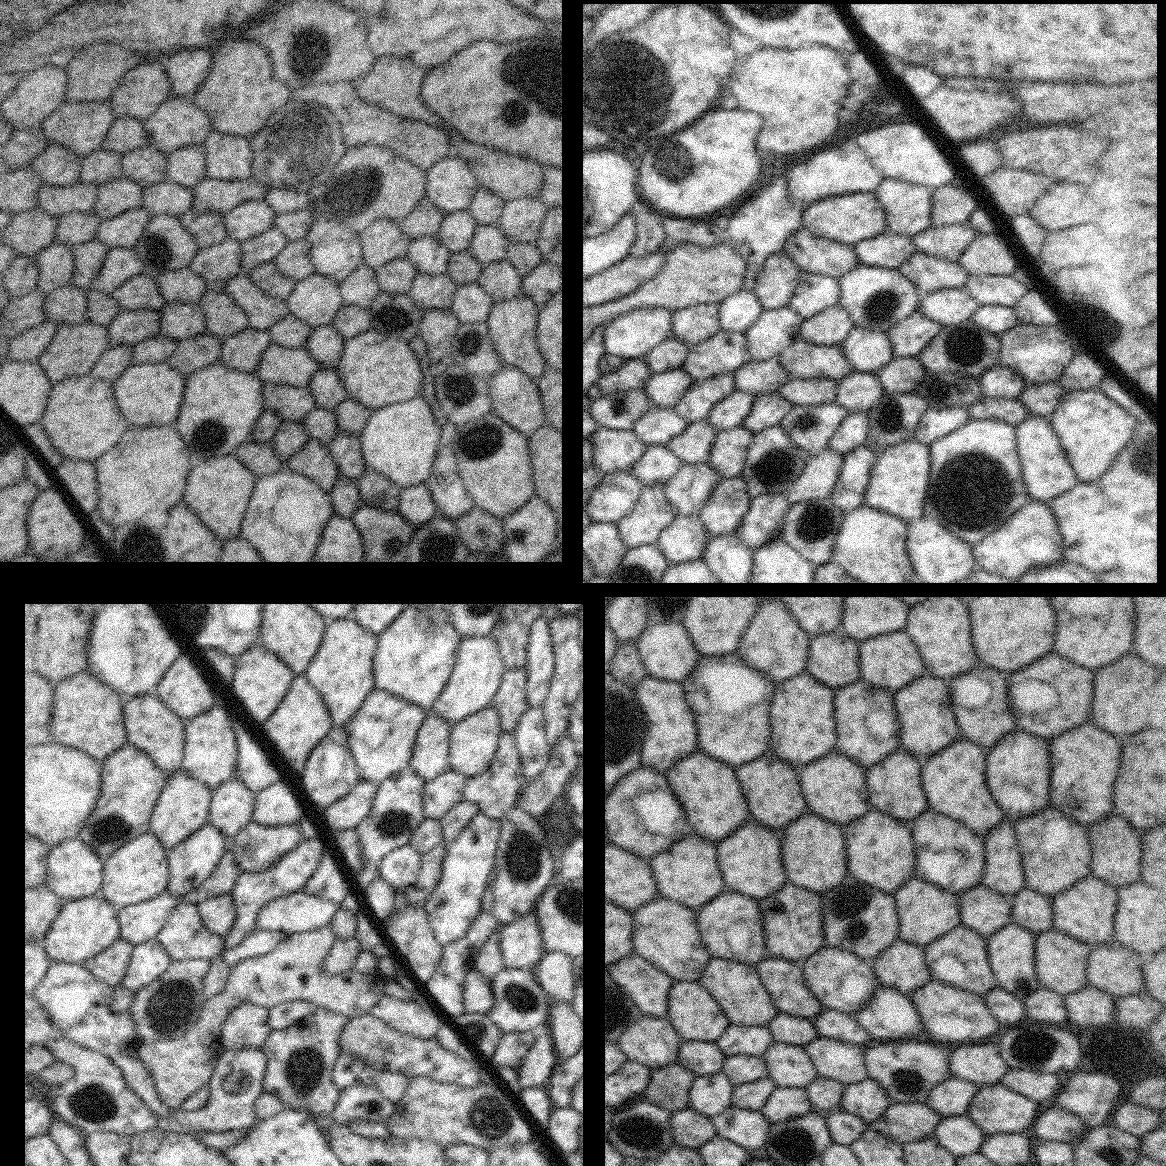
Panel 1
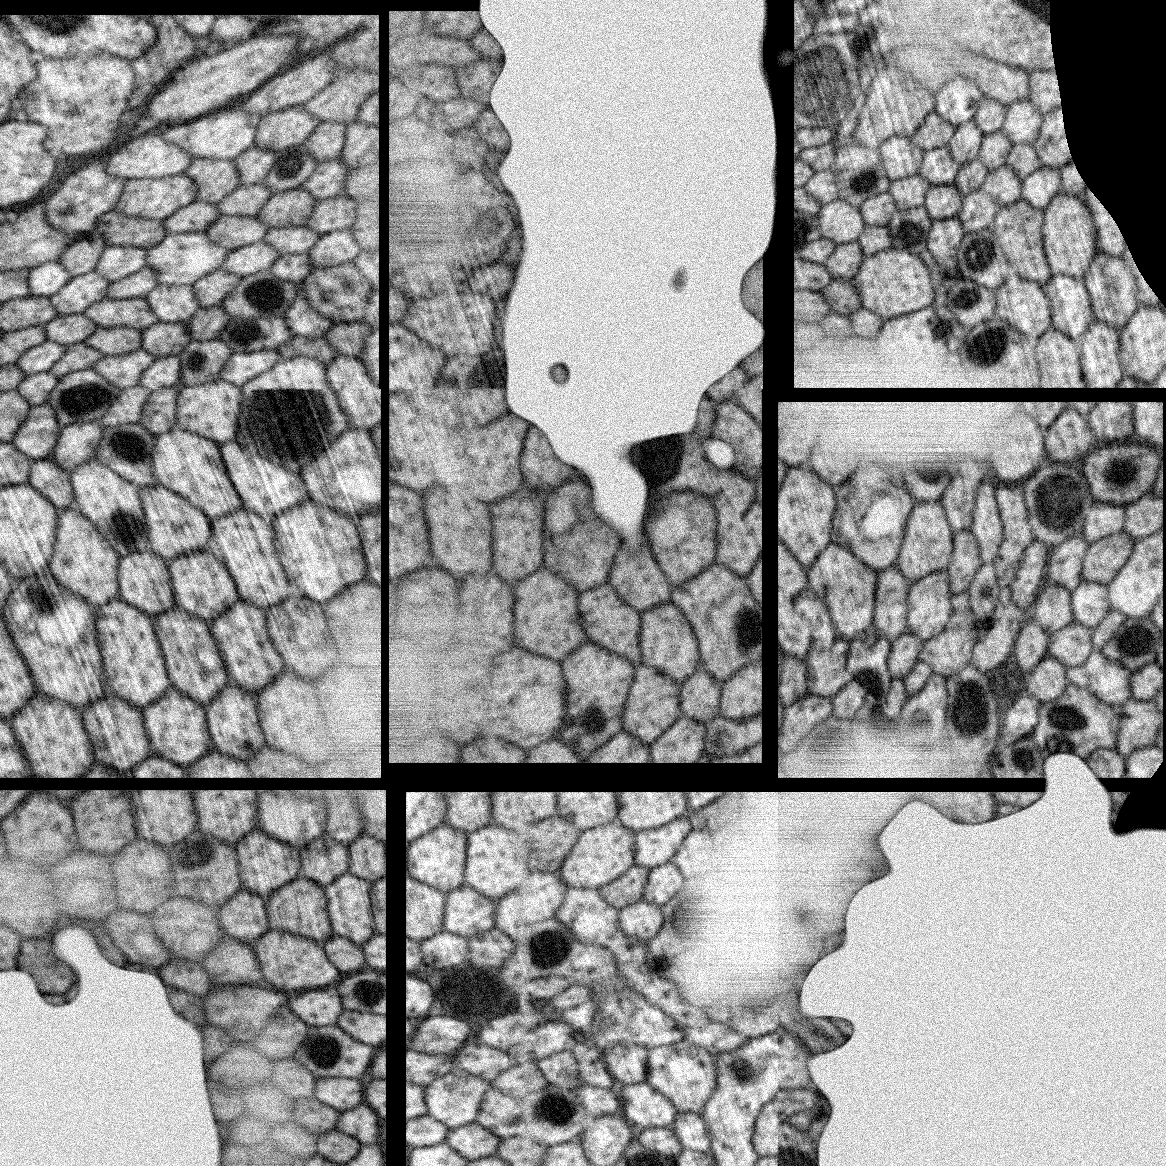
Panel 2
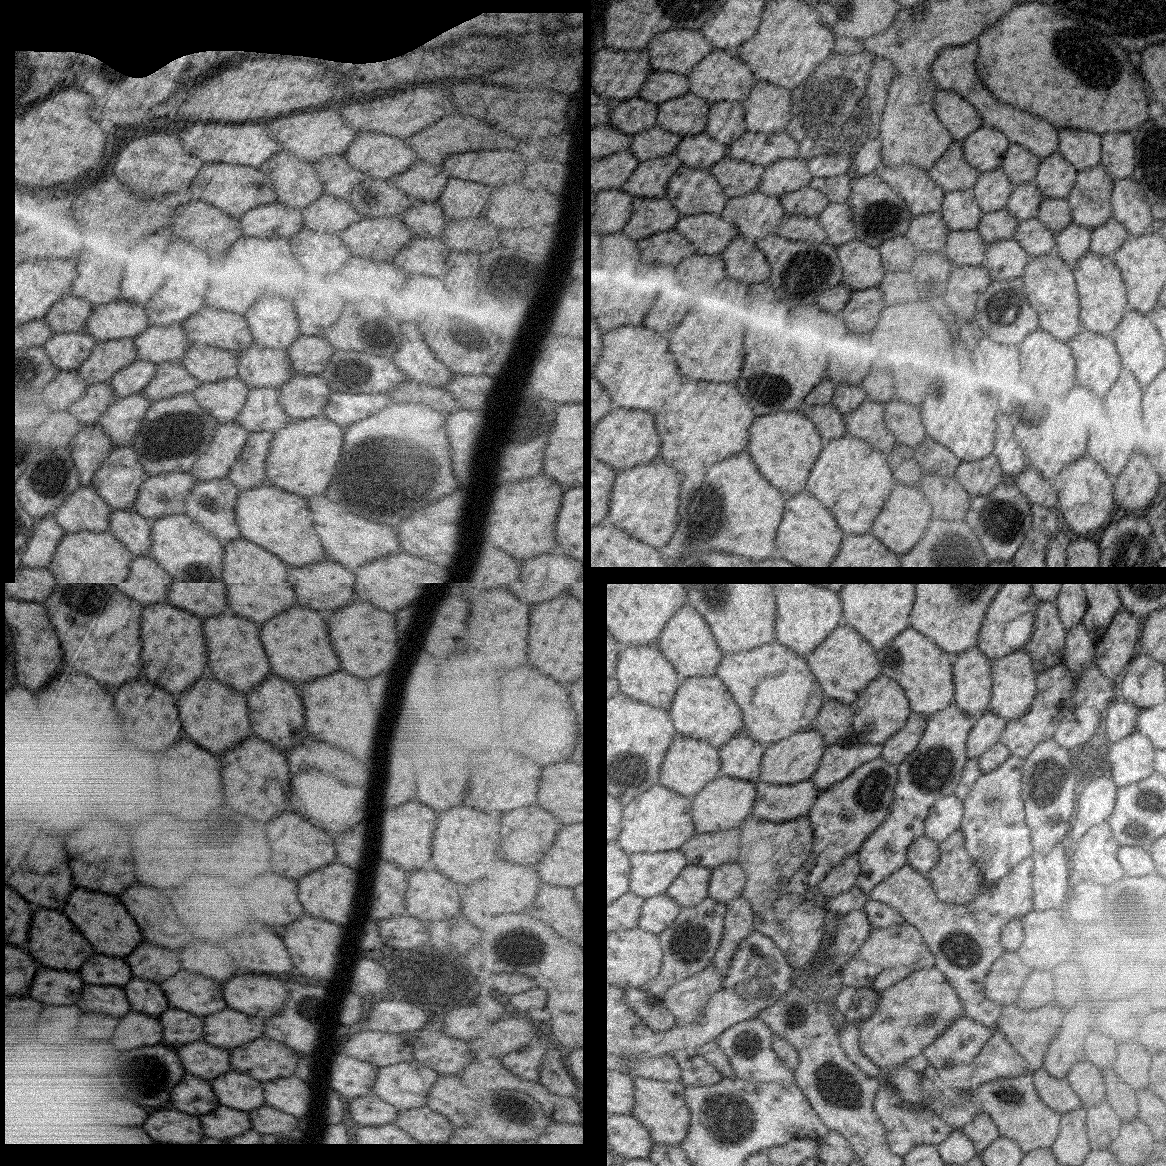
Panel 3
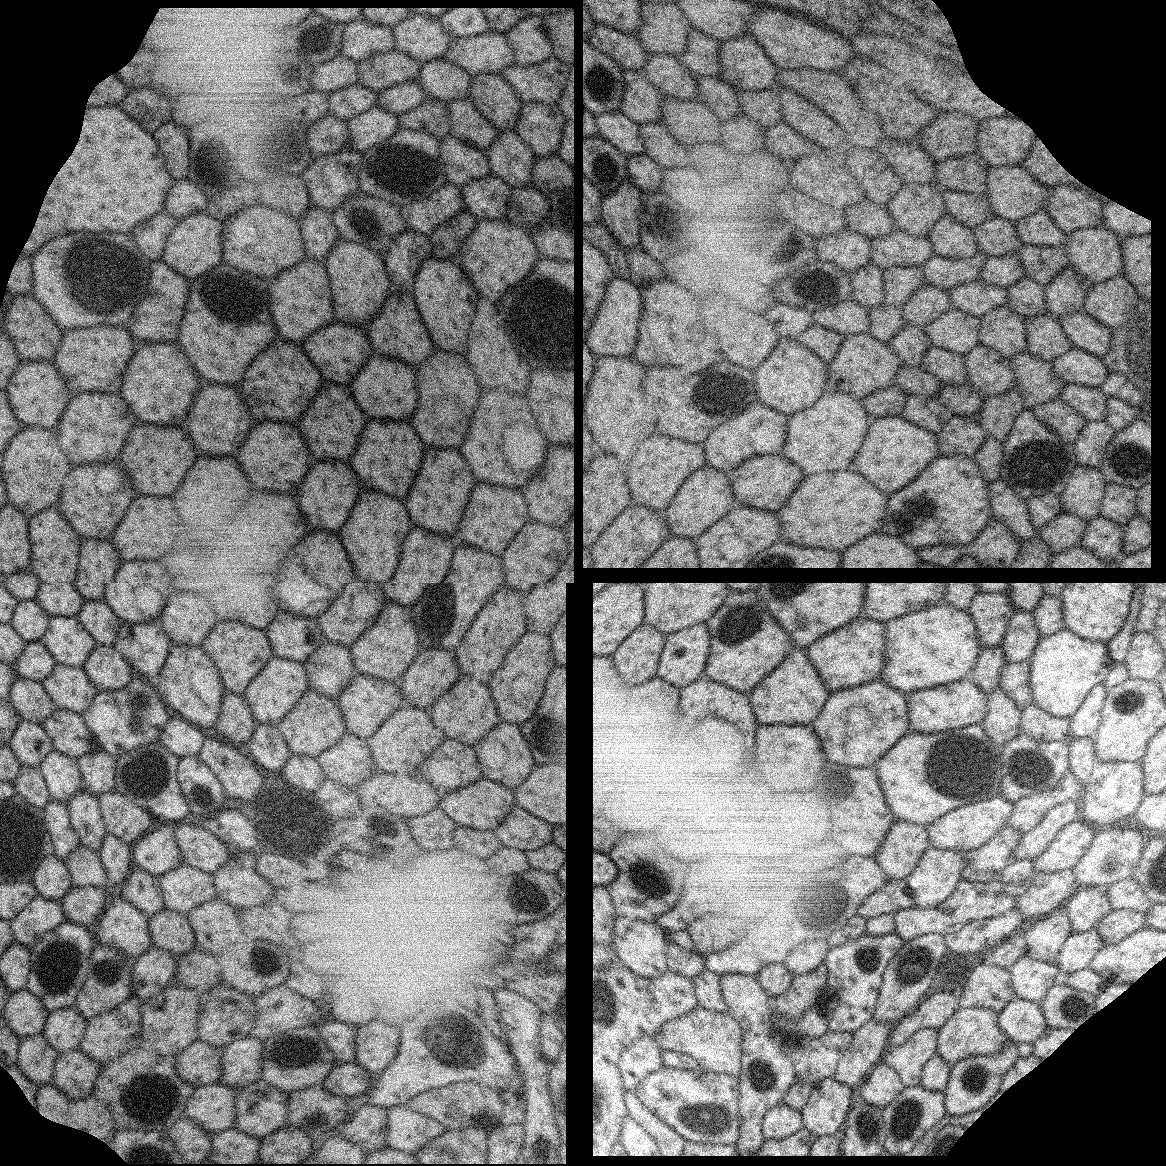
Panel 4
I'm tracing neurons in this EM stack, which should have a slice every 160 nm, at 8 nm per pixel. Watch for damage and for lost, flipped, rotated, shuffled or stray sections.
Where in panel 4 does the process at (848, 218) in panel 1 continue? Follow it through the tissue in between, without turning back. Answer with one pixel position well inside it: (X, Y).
(609, 2)

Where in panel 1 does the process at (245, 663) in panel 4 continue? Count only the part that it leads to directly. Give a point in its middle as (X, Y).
(959, 959)

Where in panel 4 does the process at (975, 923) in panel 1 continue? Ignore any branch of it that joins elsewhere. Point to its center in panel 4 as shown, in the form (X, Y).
(293, 638)

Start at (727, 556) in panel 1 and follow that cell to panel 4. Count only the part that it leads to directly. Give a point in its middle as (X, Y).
(318, 233)

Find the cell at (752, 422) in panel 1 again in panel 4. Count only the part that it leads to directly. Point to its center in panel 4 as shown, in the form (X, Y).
(431, 116)

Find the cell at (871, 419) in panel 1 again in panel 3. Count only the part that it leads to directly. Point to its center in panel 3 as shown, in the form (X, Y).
(302, 397)

